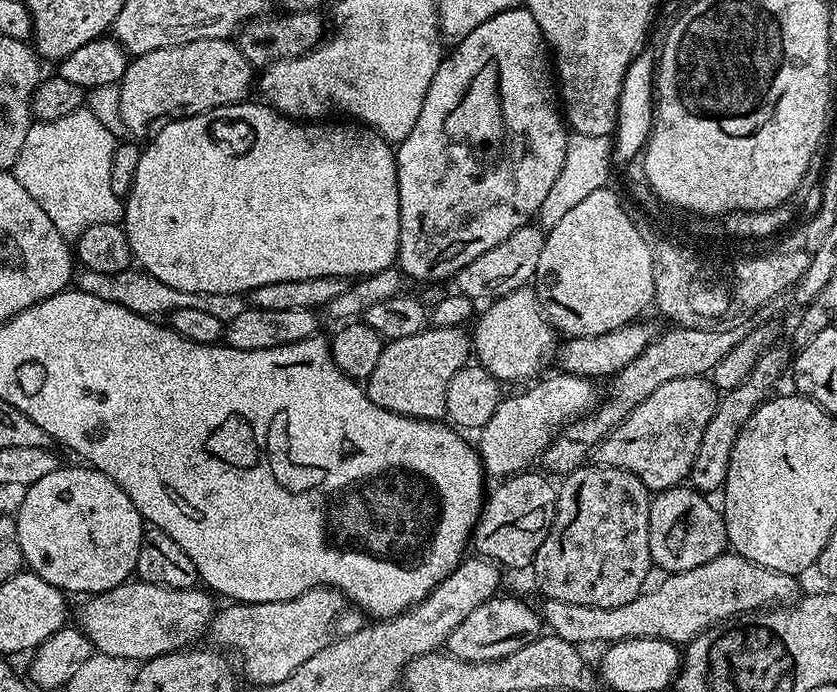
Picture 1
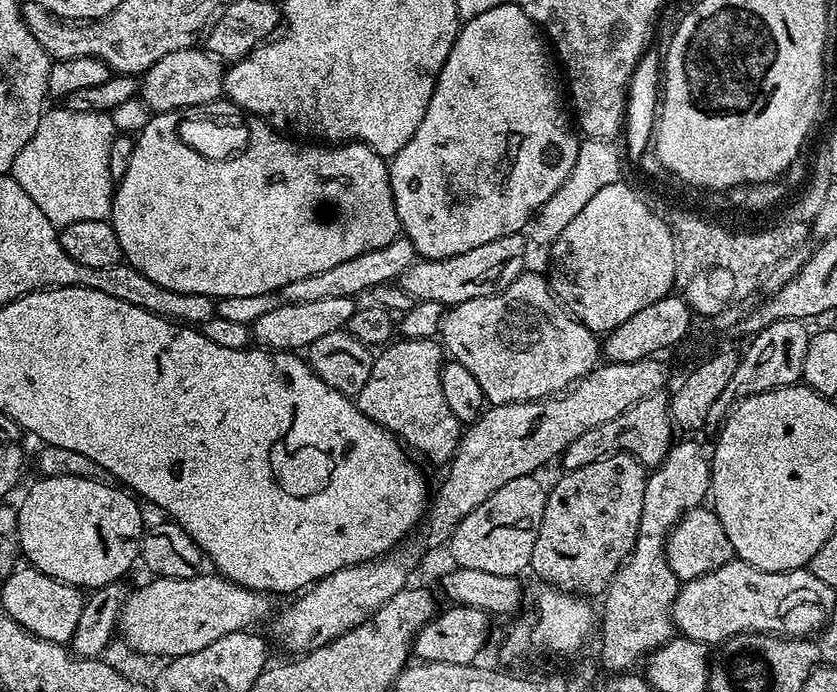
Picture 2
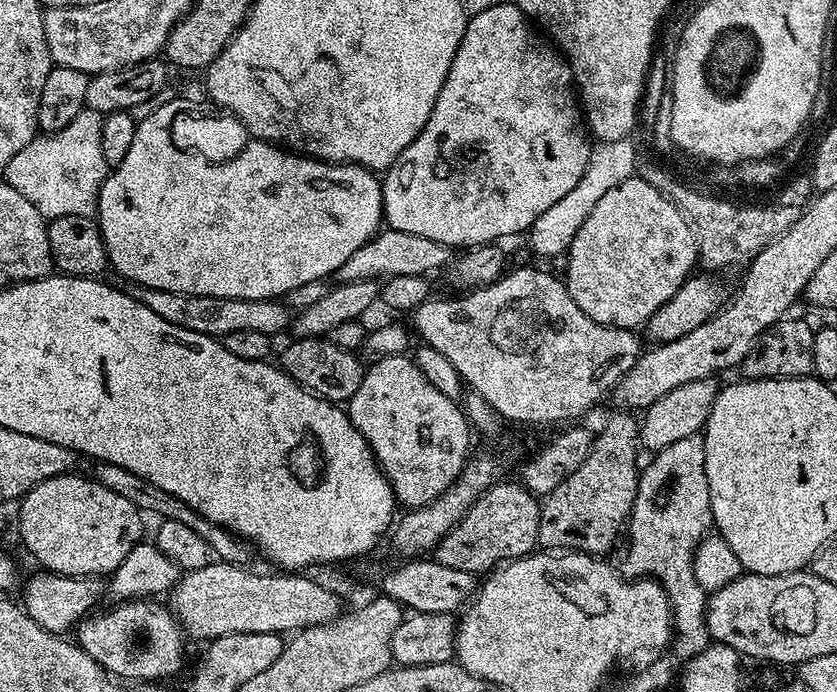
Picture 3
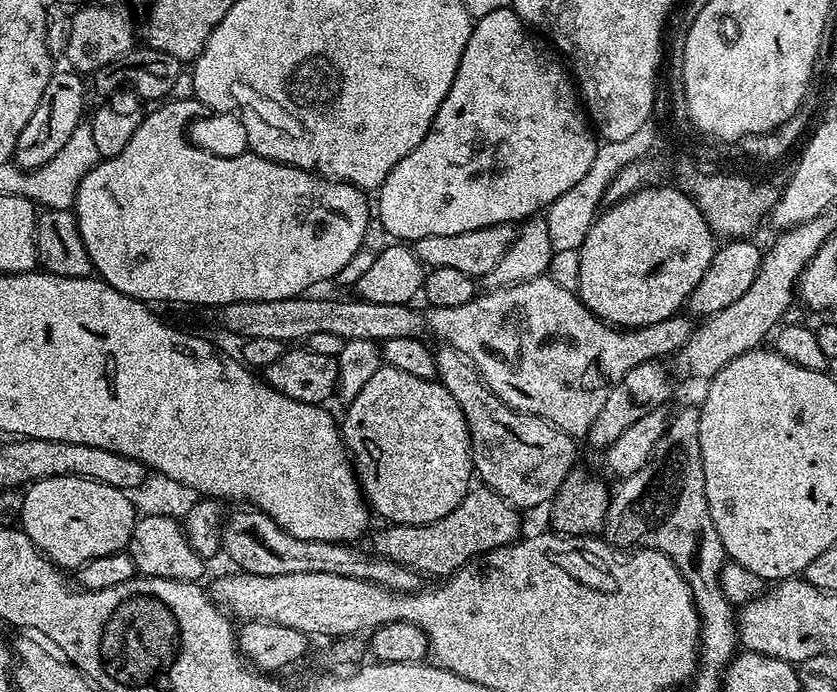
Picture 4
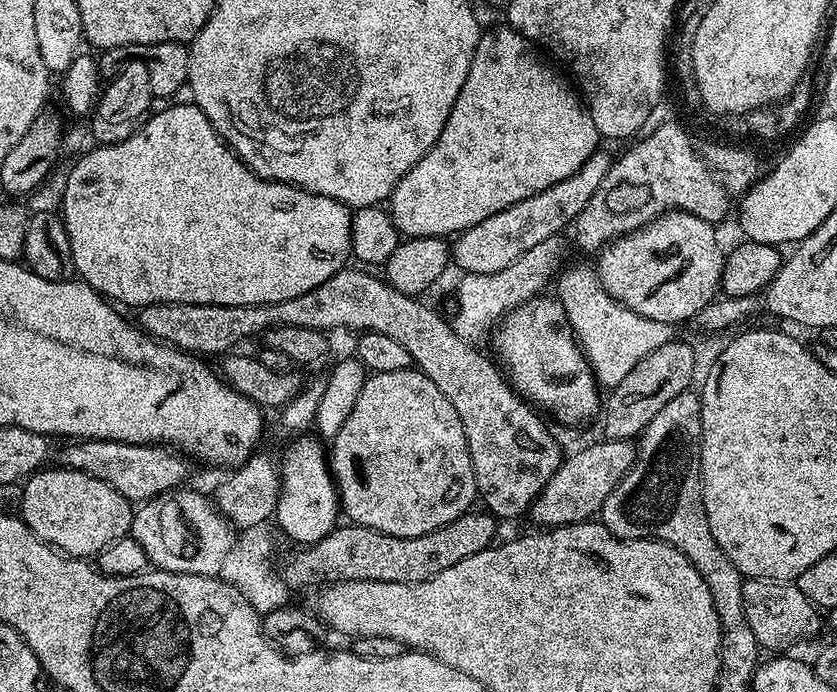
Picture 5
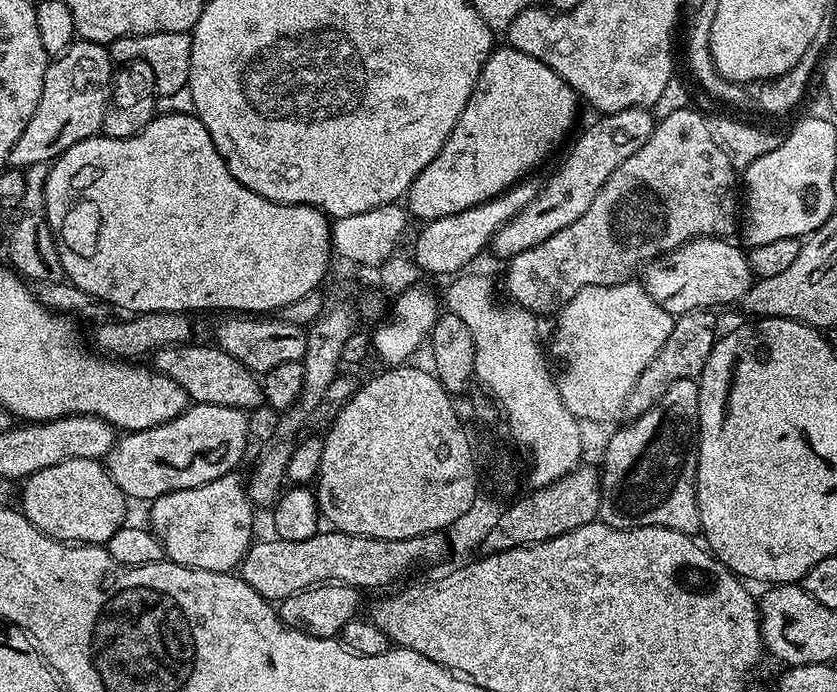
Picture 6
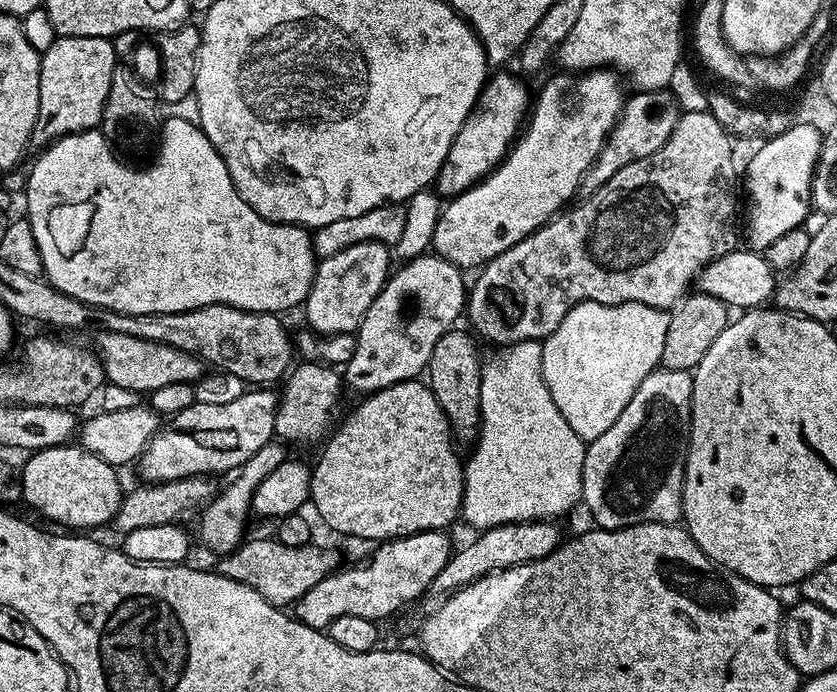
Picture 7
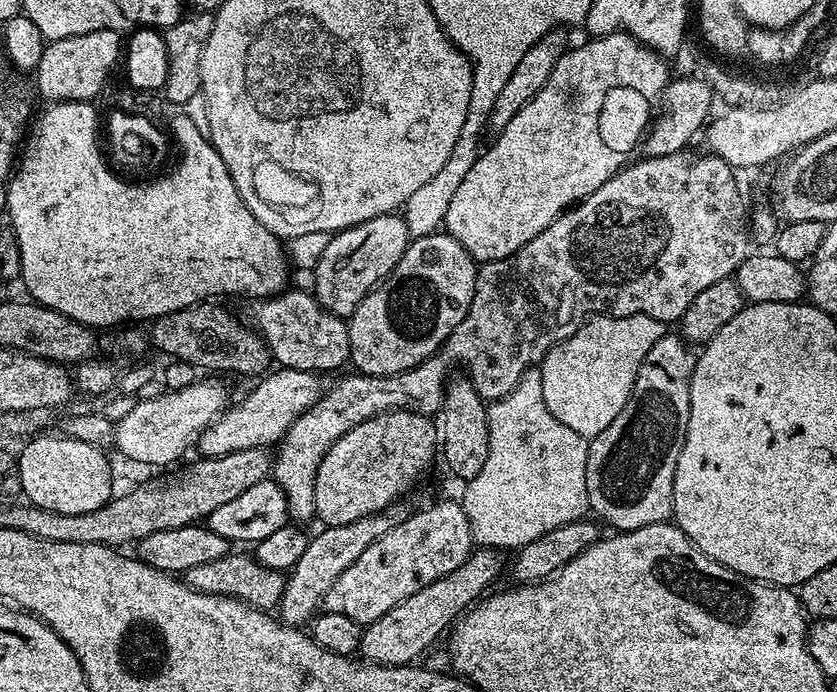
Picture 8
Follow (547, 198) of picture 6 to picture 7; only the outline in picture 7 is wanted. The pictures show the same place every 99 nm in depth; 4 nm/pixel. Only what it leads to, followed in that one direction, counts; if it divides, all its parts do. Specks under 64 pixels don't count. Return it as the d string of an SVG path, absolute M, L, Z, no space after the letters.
M668 90L659 92L633 91L625 99L624 106L620 110L620 117L616 119L616 125L610 130L598 158L586 170L586 174L580 183L579 195L587 198L594 195L603 184L610 182L622 166L630 166L638 158L650 158L654 150L666 146L666 138L674 134L674 126L682 115L681 108L676 103L676 97Z

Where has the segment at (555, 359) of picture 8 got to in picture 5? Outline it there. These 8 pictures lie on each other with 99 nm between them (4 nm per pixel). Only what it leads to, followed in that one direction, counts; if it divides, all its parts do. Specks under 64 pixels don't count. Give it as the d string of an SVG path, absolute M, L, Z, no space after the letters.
M578 264L565 270L561 271L556 280L556 298L560 301L568 324L601 387L615 387L646 354L652 353L658 346L668 344L673 339L674 330L671 325L644 318L624 304L618 303L602 286L591 265Z

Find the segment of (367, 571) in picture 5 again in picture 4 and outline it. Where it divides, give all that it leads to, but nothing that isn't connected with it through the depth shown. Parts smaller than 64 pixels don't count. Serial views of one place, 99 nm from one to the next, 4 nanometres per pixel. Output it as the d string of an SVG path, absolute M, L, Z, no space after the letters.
M476 486L464 495L462 502L458 506L454 506L454 510L450 510L450 514L446 514L446 518L442 518L438 522L433 524L394 524L385 527L385 532L380 532L376 536L374 552L377 556L384 556L387 560L393 560L402 566L413 568L414 571L420 573L421 577L447 578L455 574L463 564L469 564L476 557L483 556L486 552L493 552L495 548L514 544L521 539L520 516L521 513L518 509L513 504L505 502L499 494L490 491L489 488Z

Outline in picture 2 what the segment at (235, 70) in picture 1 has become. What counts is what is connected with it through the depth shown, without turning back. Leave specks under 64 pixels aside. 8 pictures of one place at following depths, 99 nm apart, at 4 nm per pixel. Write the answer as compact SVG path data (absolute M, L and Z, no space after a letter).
M200 46L174 50L174 54L166 54L166 58L158 58L154 66L143 73L138 84L138 96L153 113L179 113L180 108L200 108L203 104L212 104L221 99L225 69L221 61L211 52Z

